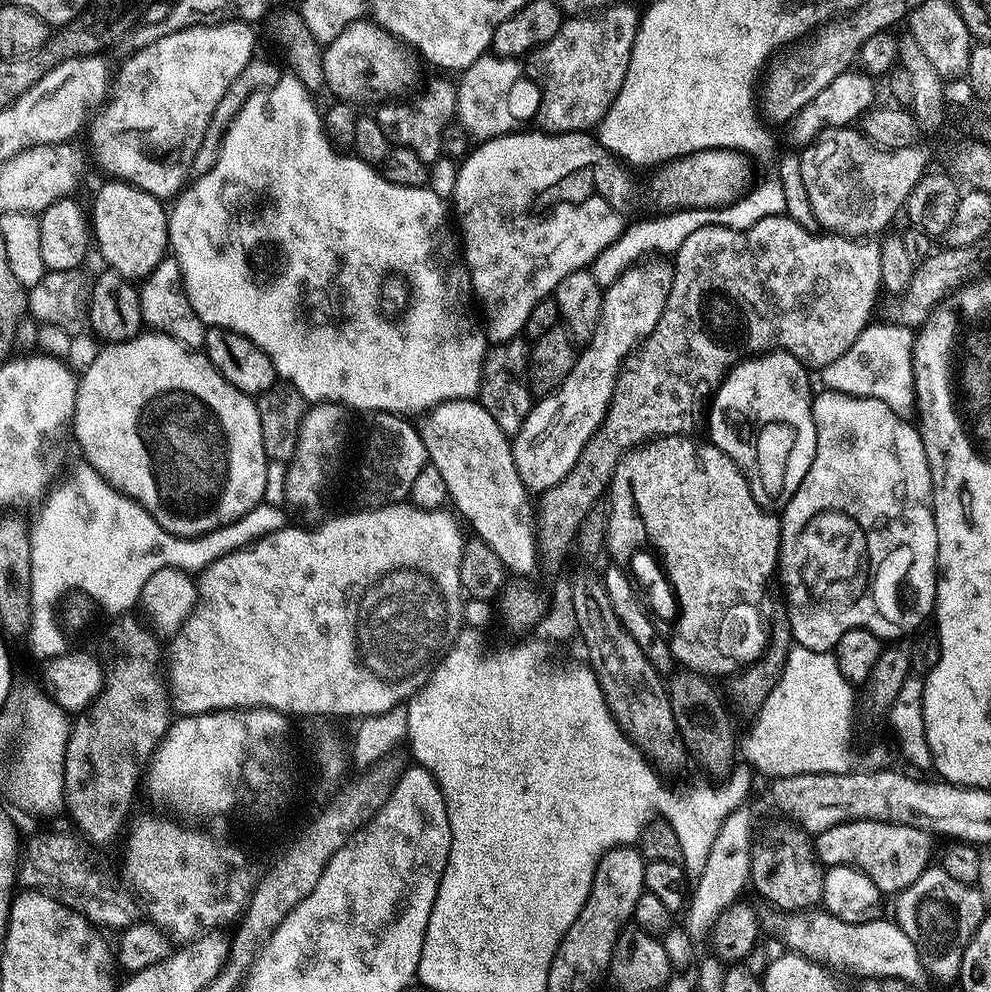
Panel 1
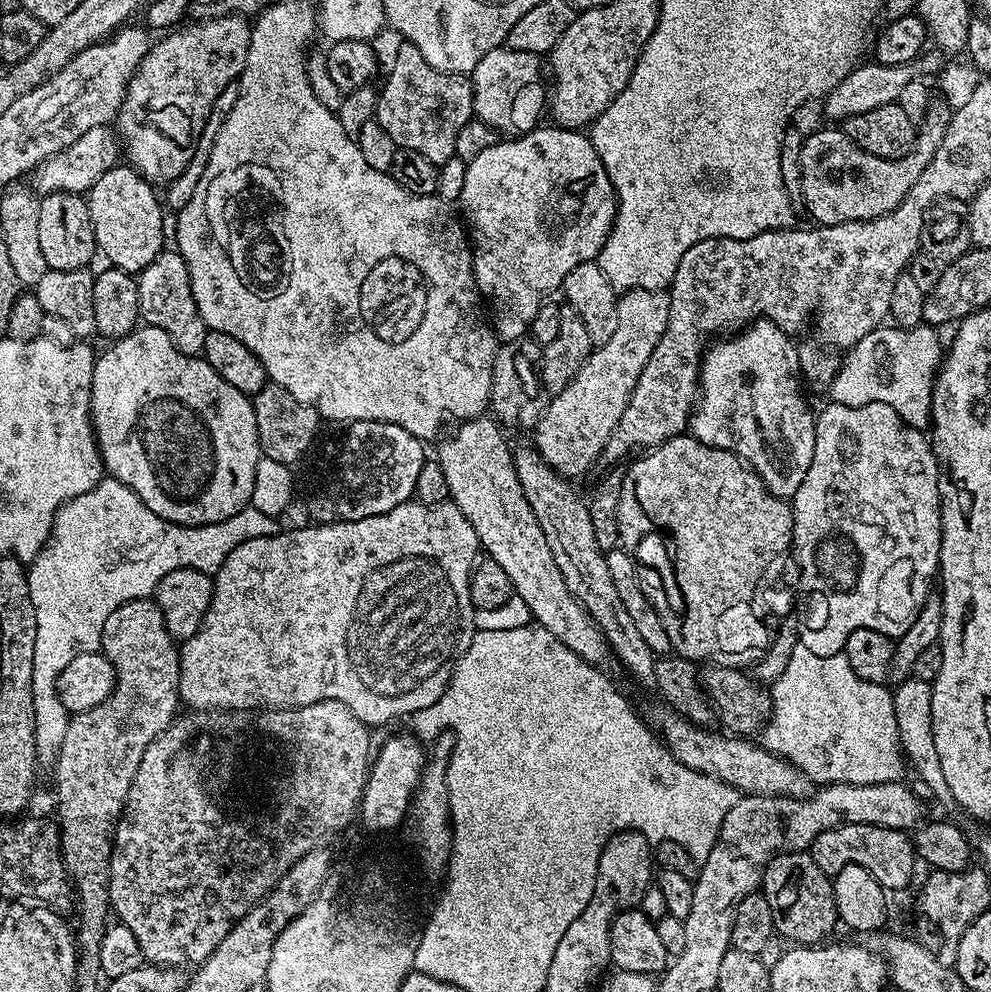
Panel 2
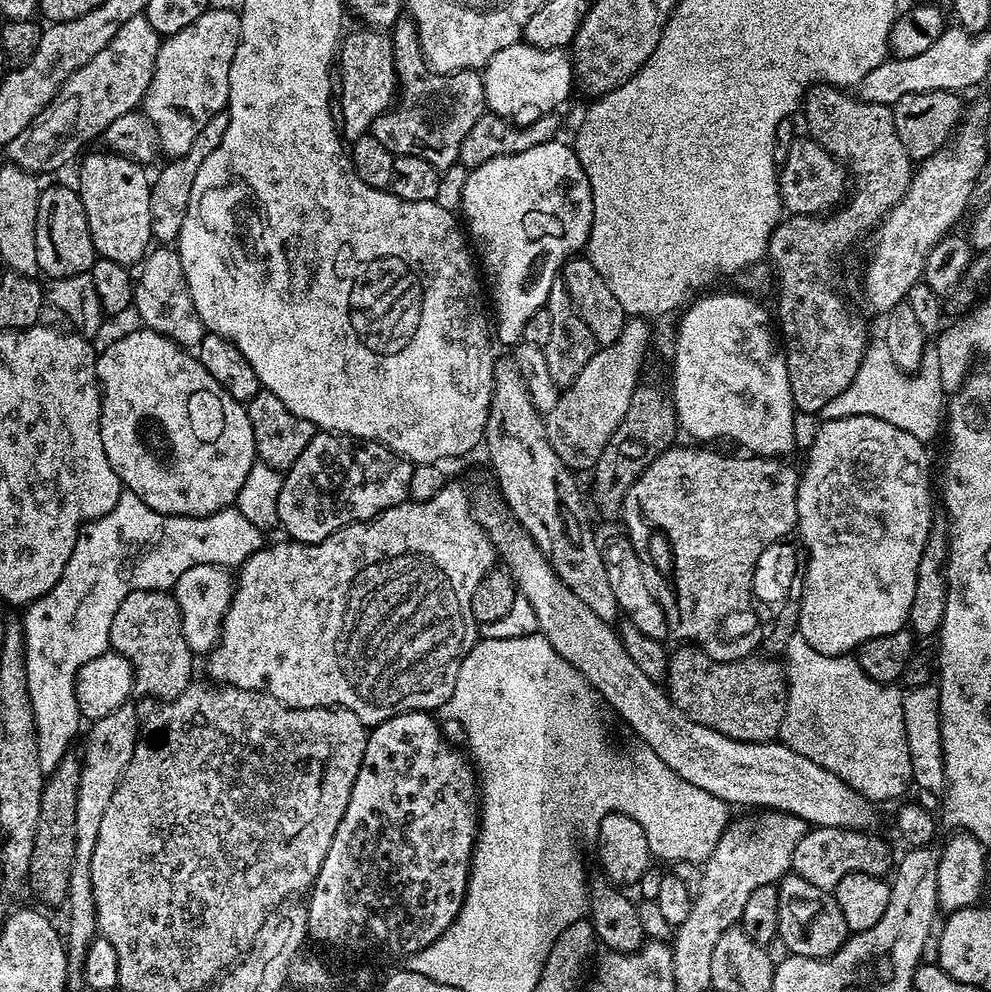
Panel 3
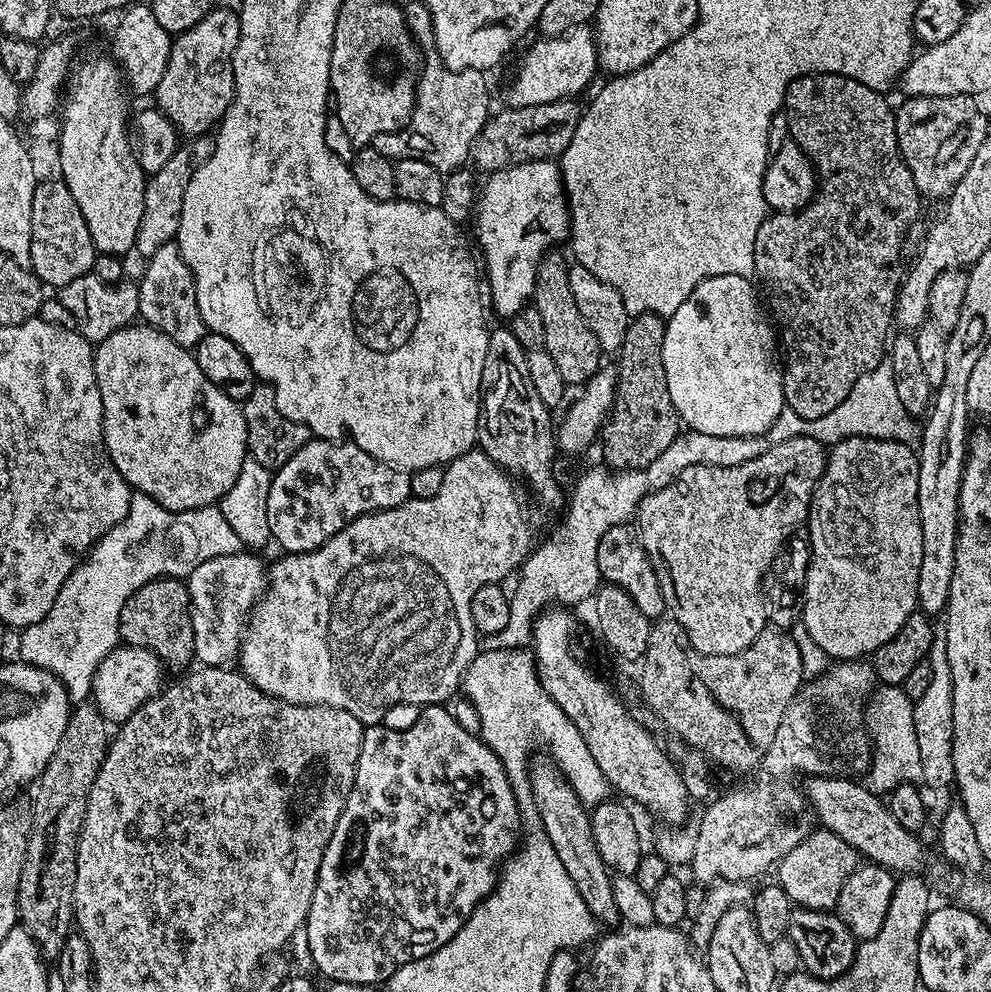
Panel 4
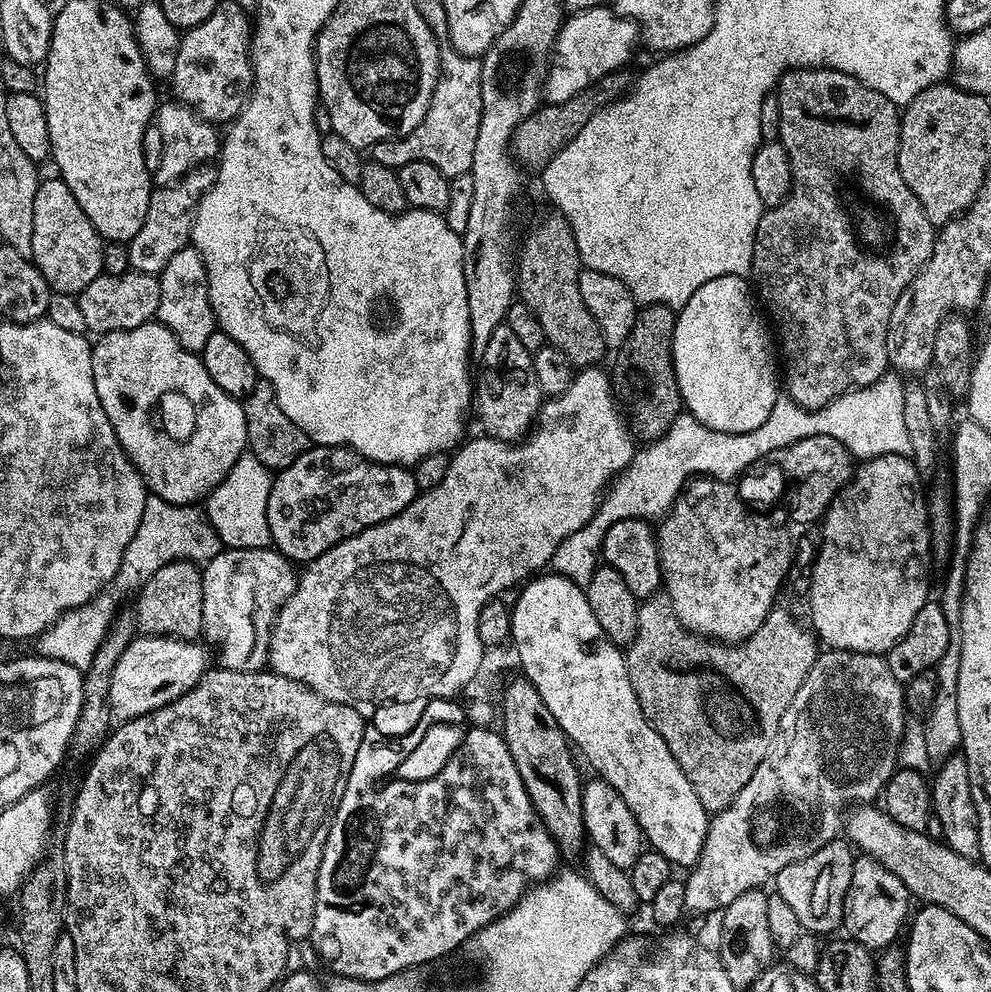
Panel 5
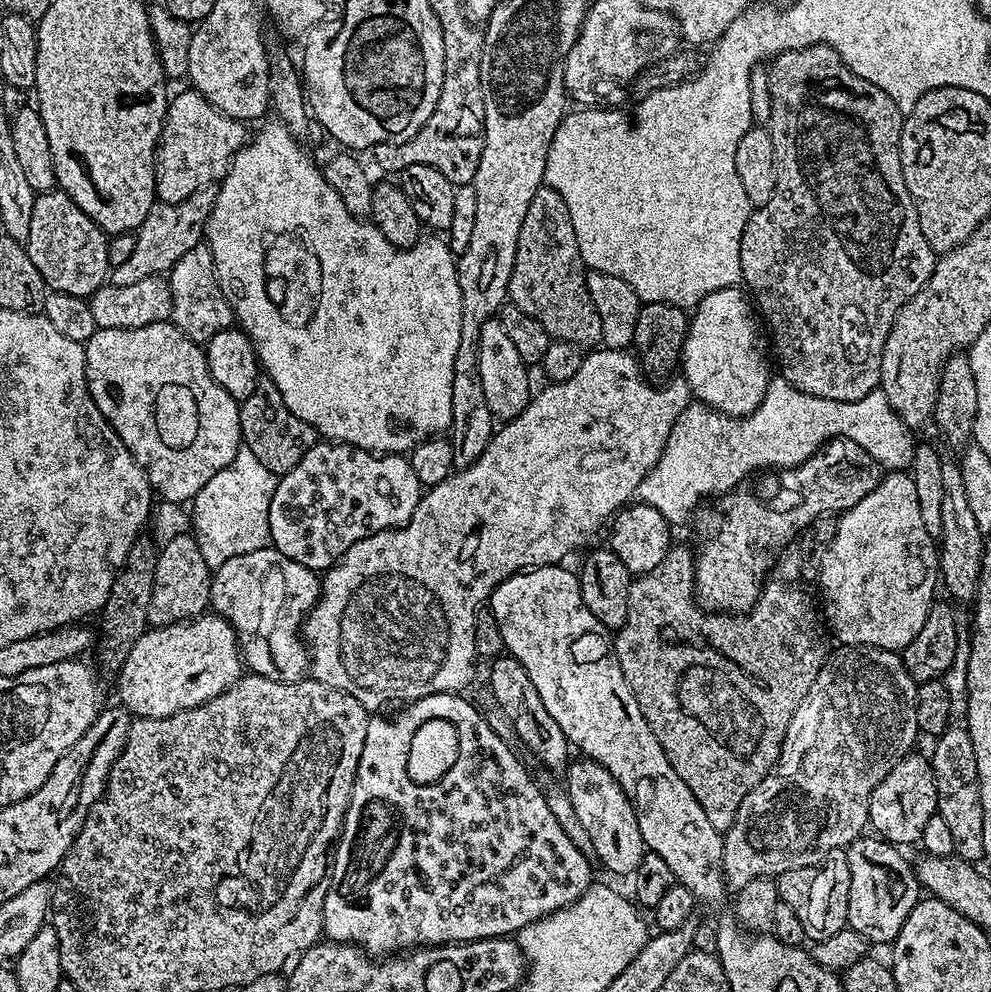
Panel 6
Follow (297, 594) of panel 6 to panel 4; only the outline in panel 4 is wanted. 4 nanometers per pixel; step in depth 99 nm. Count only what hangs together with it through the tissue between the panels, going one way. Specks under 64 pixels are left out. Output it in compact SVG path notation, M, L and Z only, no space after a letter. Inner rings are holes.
M241 550L229 556L210 558L210 562L202 562L202 566L186 577L195 659L200 660L201 665L228 666L239 657L240 641L244 639L252 610L270 583L266 564L256 556L247 556L246 552Z

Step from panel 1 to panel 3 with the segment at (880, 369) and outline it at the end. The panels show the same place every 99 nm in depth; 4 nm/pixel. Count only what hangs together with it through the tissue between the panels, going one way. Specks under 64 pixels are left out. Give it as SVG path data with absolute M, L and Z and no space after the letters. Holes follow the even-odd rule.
M872 342L864 352L862 366L858 366L858 374L854 374L854 382L850 382L850 386L846 386L846 390L842 390L842 394L838 394L834 402L826 402L822 416L824 420L851 416L882 418L890 422L890 426L898 426L898 430L914 434L914 438L931 442L939 432L941 435L942 421L946 416L944 384L946 377L938 364L935 347L925 347L920 371L909 374L901 370L898 362L894 362L890 346L883 342Z

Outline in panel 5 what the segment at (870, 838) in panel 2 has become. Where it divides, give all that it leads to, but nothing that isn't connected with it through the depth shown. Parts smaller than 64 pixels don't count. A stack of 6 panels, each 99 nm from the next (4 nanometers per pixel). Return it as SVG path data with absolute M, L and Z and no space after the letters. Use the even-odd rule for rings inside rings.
M837 838L814 850L814 854L790 862L790 866L783 868L776 876L775 895L786 898L794 914L798 914L798 922L805 933L832 932L843 925L844 903L850 890L853 859L853 845L847 839Z

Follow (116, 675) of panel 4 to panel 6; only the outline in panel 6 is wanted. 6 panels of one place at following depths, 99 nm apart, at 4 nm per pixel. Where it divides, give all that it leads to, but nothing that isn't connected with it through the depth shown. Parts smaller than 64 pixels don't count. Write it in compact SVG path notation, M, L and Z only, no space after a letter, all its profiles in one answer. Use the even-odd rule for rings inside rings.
M205 614L189 620L186 624L171 624L165 628L149 627L148 631L134 642L134 650L126 658L118 677L120 683L119 703L132 713L133 717L157 720L202 706L210 698L226 691L242 675L242 653L236 631L229 620L215 614Z

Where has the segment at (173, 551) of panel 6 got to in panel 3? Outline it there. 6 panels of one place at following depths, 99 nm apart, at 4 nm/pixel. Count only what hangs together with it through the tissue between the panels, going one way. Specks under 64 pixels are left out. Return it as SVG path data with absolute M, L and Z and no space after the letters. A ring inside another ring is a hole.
M134 590L134 594L126 594L122 598L122 606L118 606L114 614L114 622L110 622L111 651L126 658L134 673L134 692L138 697L153 696L153 701L167 702L178 698L178 694L193 683L192 660L194 654L190 646L186 646L186 638L182 634L182 614L178 610L175 595L168 590Z

